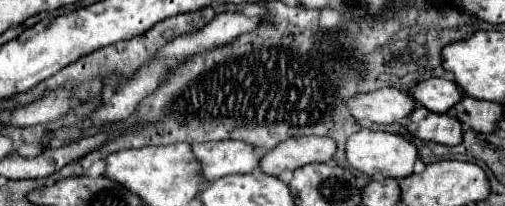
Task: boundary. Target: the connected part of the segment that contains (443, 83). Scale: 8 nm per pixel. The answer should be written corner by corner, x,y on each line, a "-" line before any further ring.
429,78
425,82
419,82
411,90
411,96
419,106
423,106
431,112
443,114
443,112
449,112
463,98
463,92
451,80

